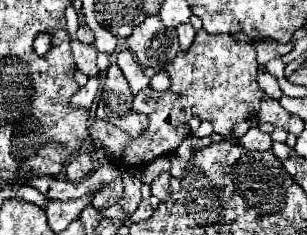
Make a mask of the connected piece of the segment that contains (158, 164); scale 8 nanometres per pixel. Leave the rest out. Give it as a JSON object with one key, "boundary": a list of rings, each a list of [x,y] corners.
{"boundary":[[[161,156],[154,159],[151,163],[145,166],[141,172],[141,182],[143,184],[151,184],[153,179],[163,171],[169,171],[170,159],[168,156]]]}

